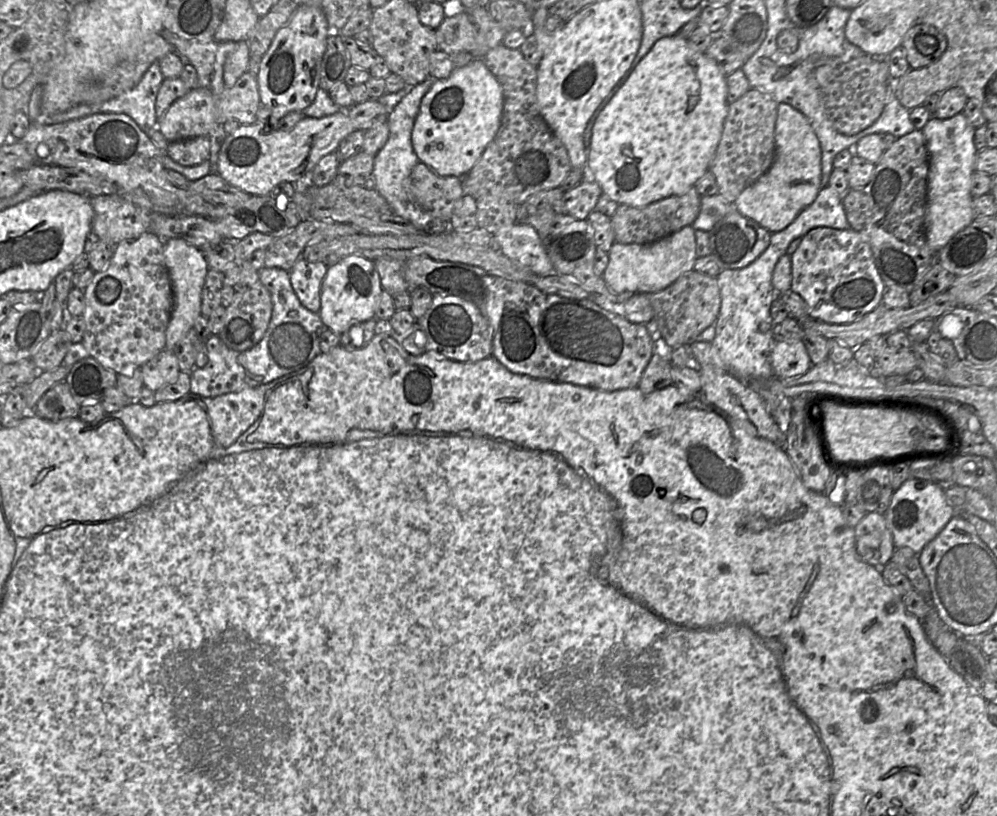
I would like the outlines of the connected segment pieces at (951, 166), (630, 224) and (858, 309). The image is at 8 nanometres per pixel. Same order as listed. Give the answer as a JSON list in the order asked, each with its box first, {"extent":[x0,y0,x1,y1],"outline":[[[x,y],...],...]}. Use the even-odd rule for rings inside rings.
[{"extent":[922,112,978,254],"outline":[[[960,112],[948,119],[931,117],[922,132],[926,140],[929,155],[927,180],[927,209],[925,218],[925,236],[933,253],[937,254],[958,232],[974,220],[971,194],[971,176],[975,171],[978,150],[974,143],[975,127]]]},{"extent":[611,187,701,244],"outline":[[[691,187],[685,194],[652,202],[644,207],[619,205],[611,217],[615,242],[621,244],[647,244],[655,242],[684,226],[691,225],[701,209],[701,195]]]},{"extent":[790,228,886,324],"outline":[[[812,228],[802,237],[790,258],[790,289],[804,299],[809,316],[813,319],[831,324],[848,324],[882,303],[886,285],[876,267],[871,247],[865,236],[851,228]]]}]

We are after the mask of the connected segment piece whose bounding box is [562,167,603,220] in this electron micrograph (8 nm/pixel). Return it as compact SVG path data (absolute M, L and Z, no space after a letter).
M587 167L585 179L576 187L564 192L562 213L579 220L585 220L595 209L599 197L603 194L600 185L589 176Z

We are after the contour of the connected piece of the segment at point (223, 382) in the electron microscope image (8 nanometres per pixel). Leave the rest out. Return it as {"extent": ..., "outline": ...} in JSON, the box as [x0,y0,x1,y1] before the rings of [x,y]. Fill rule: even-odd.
{"extent":[190,267,326,398],"outline":[[[262,267],[258,274],[260,282],[271,294],[273,304],[263,338],[248,350],[235,351],[228,348],[218,335],[211,334],[205,341],[207,364],[202,368],[195,367],[190,373],[191,393],[209,398],[267,384],[300,371],[320,353],[319,339],[326,327],[319,312],[311,312],[300,303],[291,286],[289,272]]]}

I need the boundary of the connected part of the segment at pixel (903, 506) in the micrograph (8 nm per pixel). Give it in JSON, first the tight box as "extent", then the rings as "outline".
{"extent":[884,478,956,554],"outline":[[[909,478],[894,491],[884,517],[892,533],[896,548],[909,548],[919,554],[932,541],[956,514],[947,501],[944,490],[937,484]]]}

